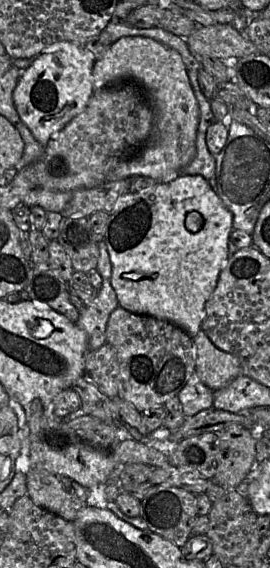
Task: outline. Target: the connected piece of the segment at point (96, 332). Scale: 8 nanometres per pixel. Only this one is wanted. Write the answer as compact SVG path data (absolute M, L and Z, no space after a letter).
M104 241L98 244L99 258L96 271L102 277L102 285L96 299L79 315L76 325L87 334L89 352L106 343L107 323L111 313L119 307L116 293L111 285L112 265Z

